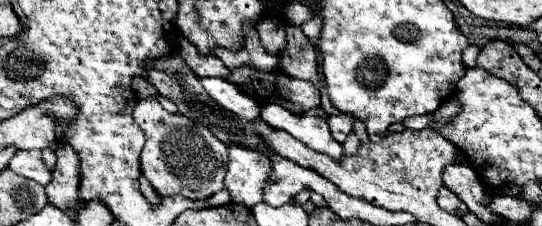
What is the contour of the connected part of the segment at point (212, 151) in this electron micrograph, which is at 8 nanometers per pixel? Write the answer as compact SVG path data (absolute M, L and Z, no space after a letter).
M155 97L139 99L133 109L133 119L147 137L141 151L141 171L159 195L207 199L223 189L223 177L227 171L227 147L223 141L215 139L207 127L195 125L185 115L165 111Z

